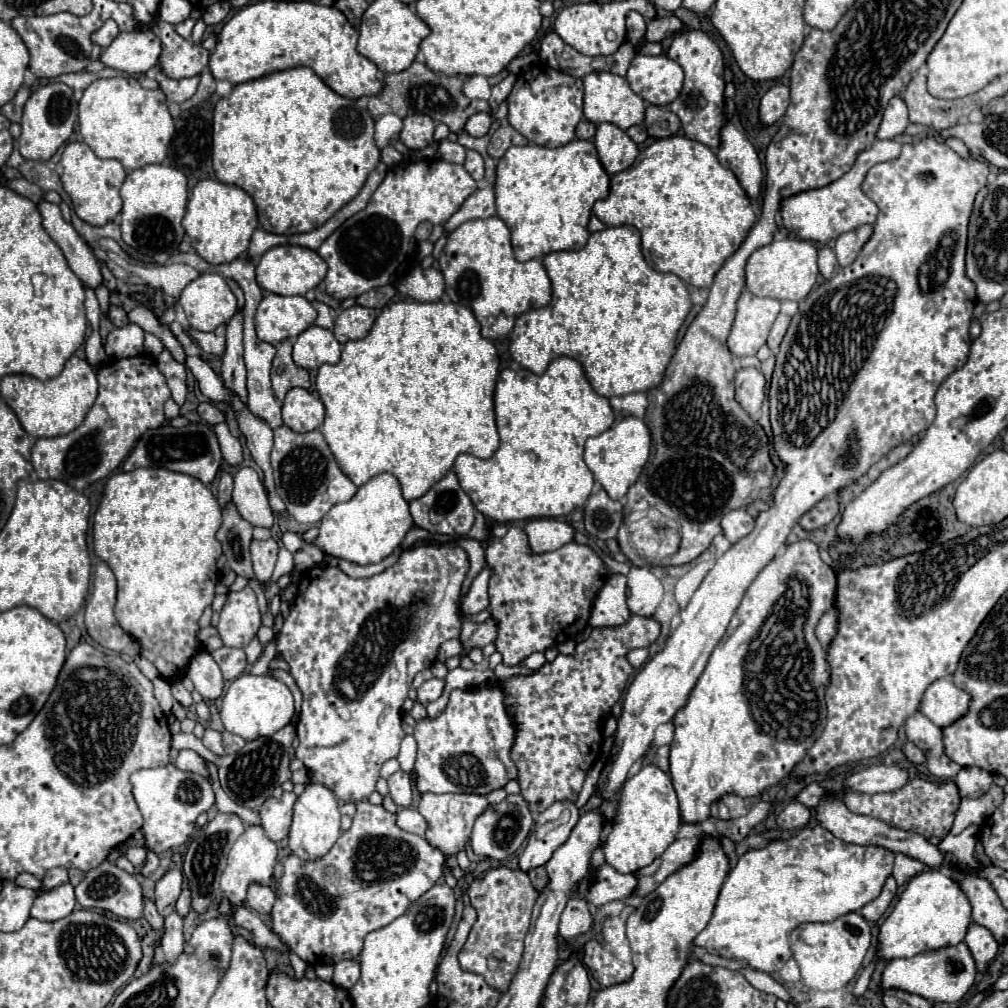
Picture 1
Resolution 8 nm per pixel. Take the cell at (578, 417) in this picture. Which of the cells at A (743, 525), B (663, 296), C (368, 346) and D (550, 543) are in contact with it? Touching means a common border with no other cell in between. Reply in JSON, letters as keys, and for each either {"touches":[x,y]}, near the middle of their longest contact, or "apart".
{"A":"apart","B":{"touches":[578,362]},"C":{"touches":[495,425]},"D":{"touches":[542,517]}}

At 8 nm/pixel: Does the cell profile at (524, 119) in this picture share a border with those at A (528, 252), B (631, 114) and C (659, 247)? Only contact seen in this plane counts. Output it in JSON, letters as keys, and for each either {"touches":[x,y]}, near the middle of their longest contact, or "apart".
{"A":{"touches":[555,146]},"B":{"touches":[582,97]},"C":"apart"}

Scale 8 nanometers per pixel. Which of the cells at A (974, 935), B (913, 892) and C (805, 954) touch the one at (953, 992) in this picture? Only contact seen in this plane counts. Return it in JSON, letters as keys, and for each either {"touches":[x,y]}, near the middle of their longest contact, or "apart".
{"A":{"touches":[972,955]},"B":{"touches":[924,951]},"C":"apart"}

